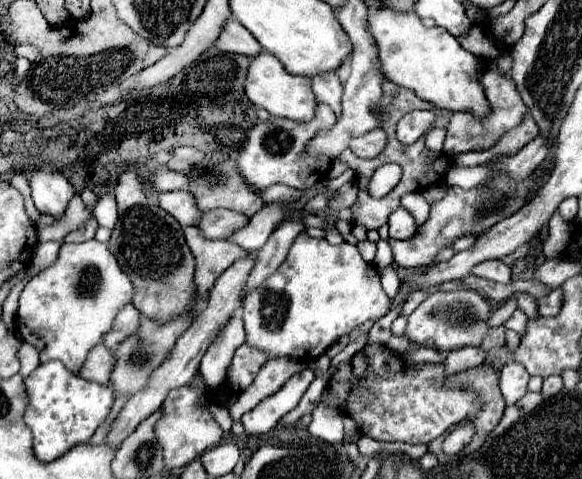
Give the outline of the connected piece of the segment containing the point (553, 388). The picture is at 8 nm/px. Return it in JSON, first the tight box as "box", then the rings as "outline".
{"box":[542,376,562,396],"outline":[[[548,376],[544,380],[544,386],[542,386],[542,394],[544,396],[554,396],[562,390],[562,378],[560,376]]]}

